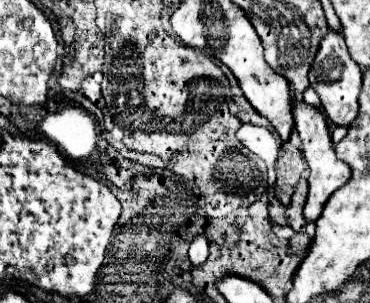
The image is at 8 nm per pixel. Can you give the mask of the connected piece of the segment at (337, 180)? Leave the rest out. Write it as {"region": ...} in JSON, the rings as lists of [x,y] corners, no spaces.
{"region":[[[292,99],[292,115],[294,115],[296,131],[298,131],[300,141],[302,141],[302,155],[310,167],[310,177],[308,177],[310,193],[308,193],[308,201],[304,207],[304,217],[308,221],[316,221],[320,217],[326,201],[330,199],[330,195],[336,189],[340,189],[344,183],[348,183],[350,167],[336,157],[334,143],[332,143],[328,125],[326,125],[326,117],[324,117],[324,113],[320,113],[320,109],[316,109],[316,107],[300,101],[300,99]]]}

